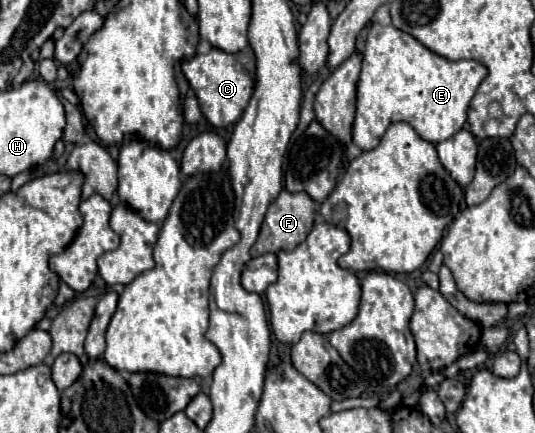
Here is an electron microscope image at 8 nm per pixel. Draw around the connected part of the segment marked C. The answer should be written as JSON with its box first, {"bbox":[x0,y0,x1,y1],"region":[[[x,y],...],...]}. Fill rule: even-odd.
{"bbox":[181,47,255,127],"region":[[[245,47],[239,53],[211,49],[205,55],[195,55],[191,61],[185,61],[181,69],[199,99],[203,115],[213,127],[227,127],[241,117],[255,87],[255,55],[251,47]]]}

